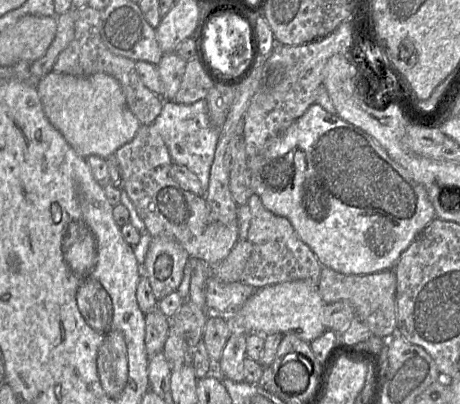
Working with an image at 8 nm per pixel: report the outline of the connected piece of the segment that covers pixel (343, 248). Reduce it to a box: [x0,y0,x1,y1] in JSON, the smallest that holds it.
[248,103,436,275]

